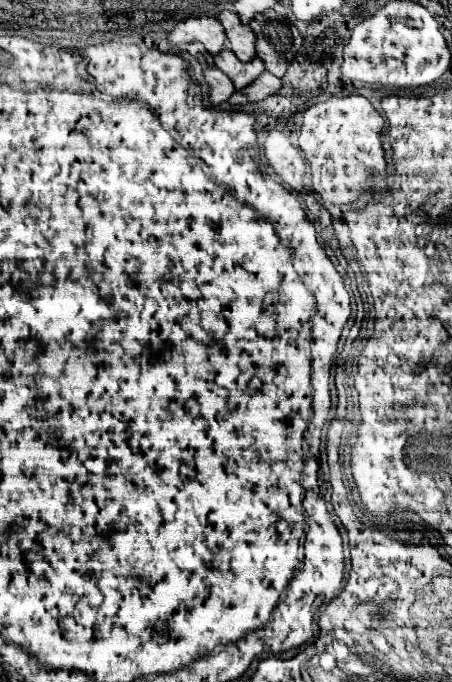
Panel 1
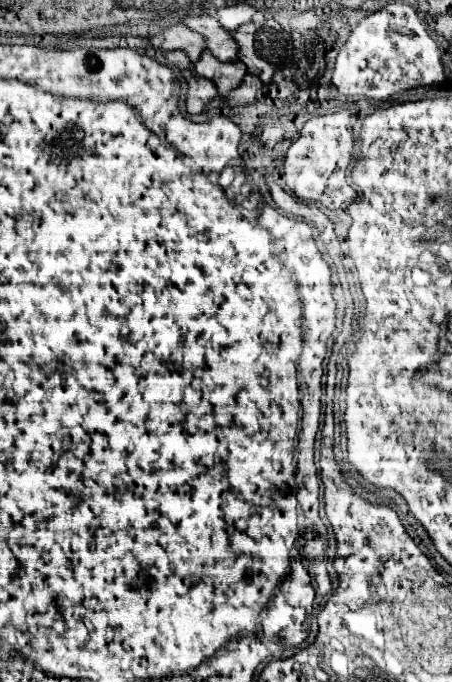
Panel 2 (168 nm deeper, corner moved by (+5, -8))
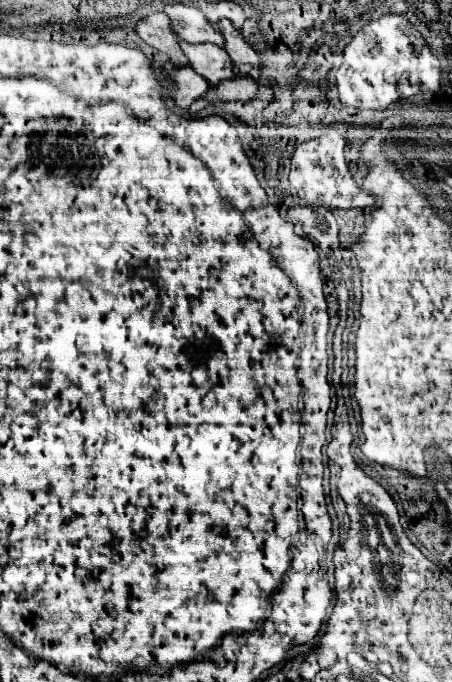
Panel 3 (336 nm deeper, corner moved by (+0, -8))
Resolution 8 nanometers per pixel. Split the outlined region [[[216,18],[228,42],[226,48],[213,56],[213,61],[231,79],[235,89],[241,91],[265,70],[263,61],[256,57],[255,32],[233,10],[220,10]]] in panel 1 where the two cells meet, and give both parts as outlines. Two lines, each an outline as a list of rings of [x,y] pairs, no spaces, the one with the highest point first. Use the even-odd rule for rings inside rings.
[[[220,10],[216,14],[220,26],[223,27],[224,35],[228,42],[227,47],[231,49],[236,58],[247,63],[256,57],[256,35],[248,25],[244,25],[233,10]]]
[[[228,47],[218,51],[217,55],[213,56],[213,61],[231,79],[237,91],[243,90],[244,87],[247,87],[247,84],[255,81],[265,70],[264,63],[259,57],[243,63],[243,61],[236,58],[235,54],[232,54]]]

